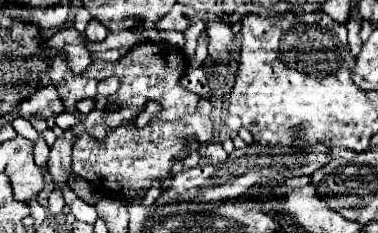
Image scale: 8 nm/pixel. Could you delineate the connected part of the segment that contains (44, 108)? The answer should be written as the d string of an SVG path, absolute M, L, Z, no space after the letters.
M54 85L36 91L30 99L20 103L20 113L22 113L24 119L30 119L32 115L48 119L48 117L56 117L56 115L60 115L64 111L66 109L64 109L62 99L60 99L60 95L58 95Z

